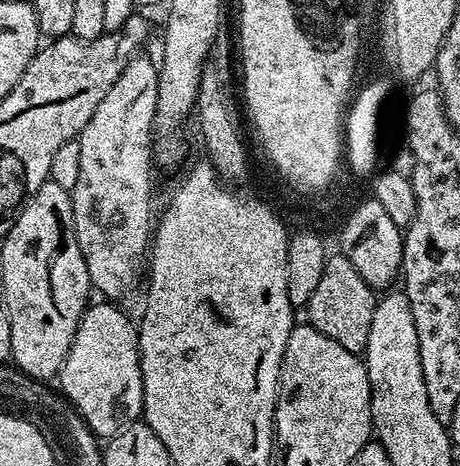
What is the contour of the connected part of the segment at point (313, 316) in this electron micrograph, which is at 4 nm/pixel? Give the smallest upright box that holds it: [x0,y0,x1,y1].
[306,252,377,355]

